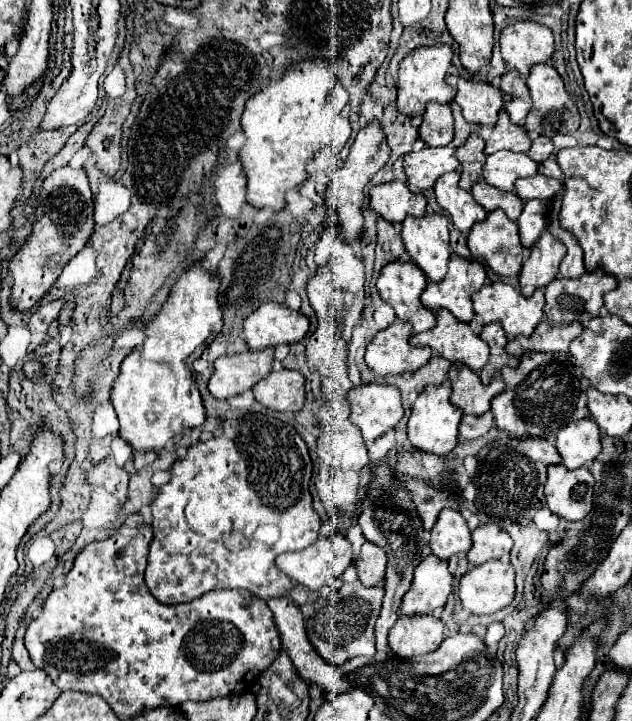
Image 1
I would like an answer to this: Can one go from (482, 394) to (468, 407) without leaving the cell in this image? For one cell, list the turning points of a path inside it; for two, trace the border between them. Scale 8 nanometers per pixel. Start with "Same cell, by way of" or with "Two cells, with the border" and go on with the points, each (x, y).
Same cell, by way of (469, 397)

